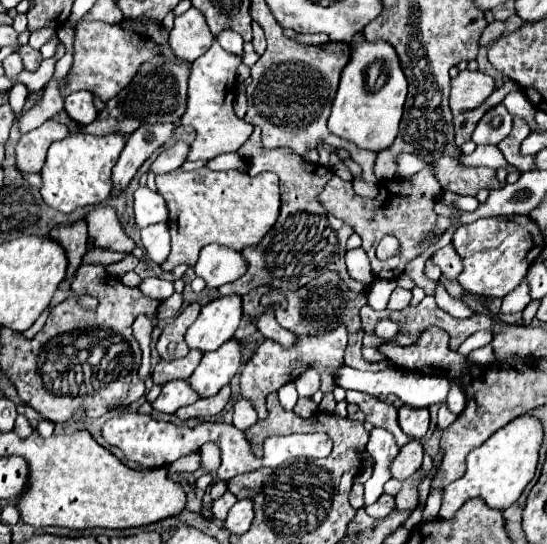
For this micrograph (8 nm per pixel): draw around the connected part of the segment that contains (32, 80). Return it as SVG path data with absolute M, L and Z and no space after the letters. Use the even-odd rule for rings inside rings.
M59 41L59 43L57 43L57 51L55 51L55 55L53 55L52 58L44 59L35 73L23 70L19 74L19 77L17 77L17 82L26 85L32 92L43 89L54 74L55 64L63 55L65 55L65 45Z

